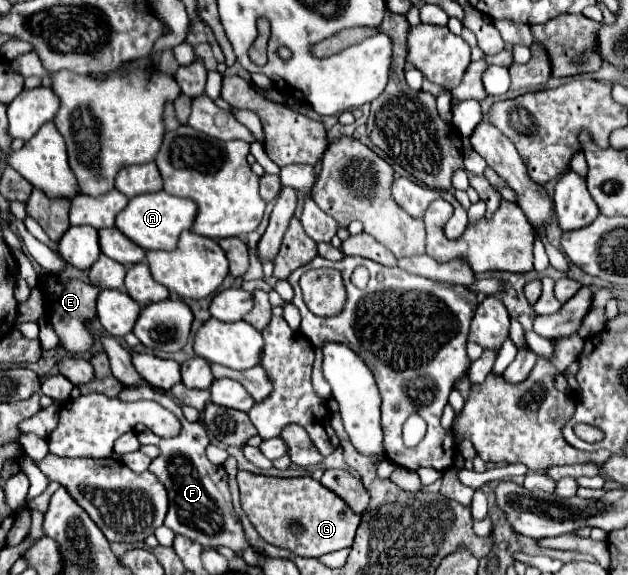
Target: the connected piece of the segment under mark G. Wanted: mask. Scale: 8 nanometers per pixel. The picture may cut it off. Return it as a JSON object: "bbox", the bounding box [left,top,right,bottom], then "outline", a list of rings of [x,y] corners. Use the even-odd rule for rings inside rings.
{"bbox":[238,470,362,558],"outline":[[[240,470],[238,486],[244,512],[266,542],[308,558],[318,558],[322,554],[352,546],[362,516],[352,512],[340,496],[334,496],[332,490],[324,488],[314,478],[272,478]],[[292,524],[300,524],[300,532],[292,532]]]}

